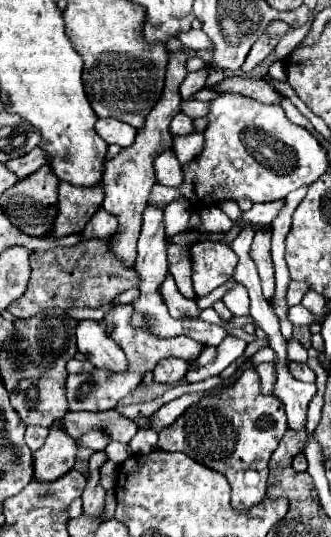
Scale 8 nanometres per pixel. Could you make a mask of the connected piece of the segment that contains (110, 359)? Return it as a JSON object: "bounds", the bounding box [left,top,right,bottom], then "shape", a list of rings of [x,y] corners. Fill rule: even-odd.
{"bounds":[77,320,127,372],"shape":[[[81,320],[77,326],[77,348],[91,364],[109,372],[127,372],[127,356],[121,346],[105,334],[95,320]]]}

